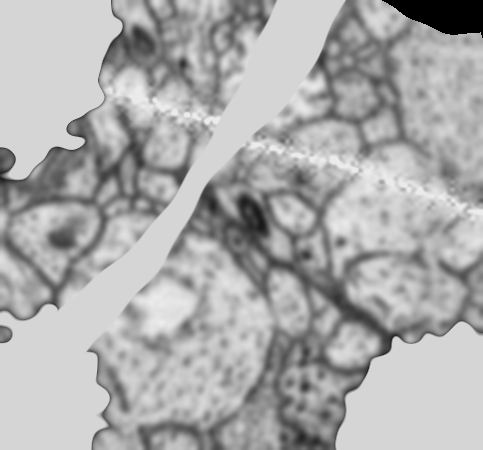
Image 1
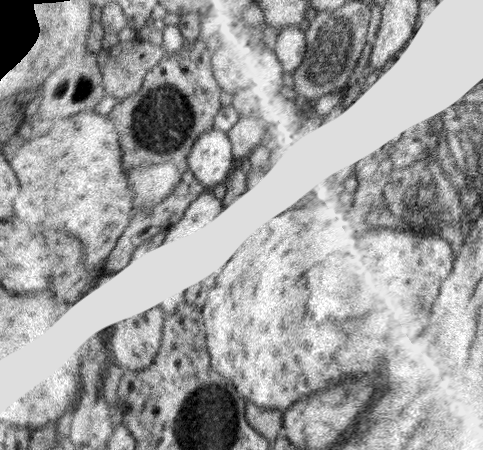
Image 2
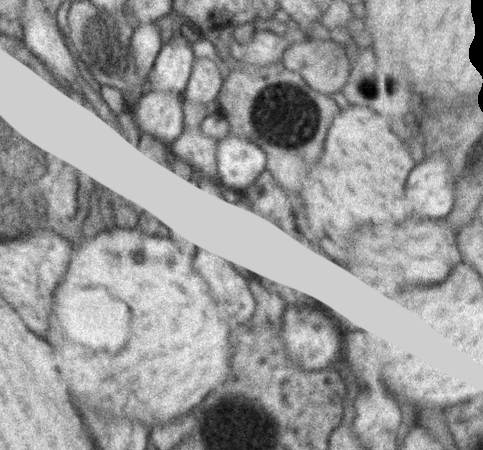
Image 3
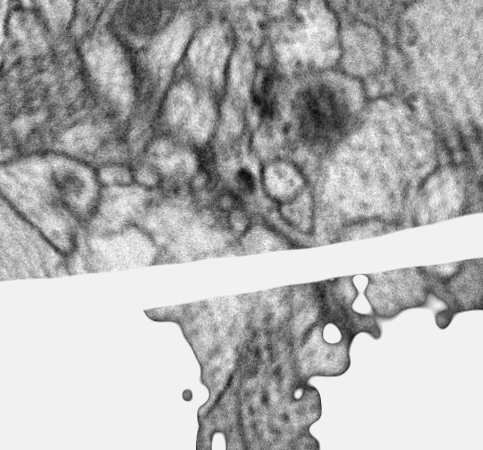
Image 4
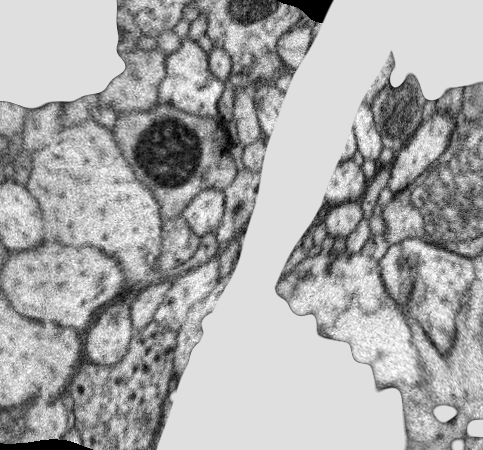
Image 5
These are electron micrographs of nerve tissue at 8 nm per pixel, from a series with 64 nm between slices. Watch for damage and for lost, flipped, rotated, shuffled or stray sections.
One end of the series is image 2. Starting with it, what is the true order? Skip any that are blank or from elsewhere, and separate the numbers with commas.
2, 3, 5, 4, 1

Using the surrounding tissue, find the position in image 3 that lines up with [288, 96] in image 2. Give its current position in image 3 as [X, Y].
[148, 88]

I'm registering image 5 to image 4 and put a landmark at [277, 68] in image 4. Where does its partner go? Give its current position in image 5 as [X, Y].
[217, 119]

